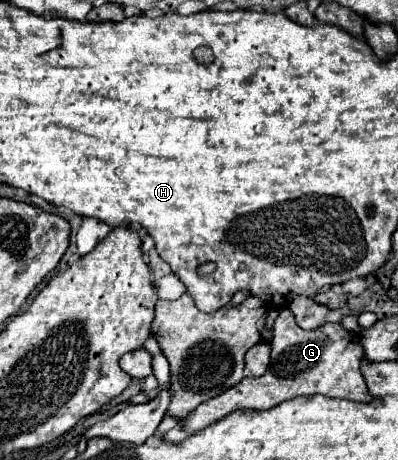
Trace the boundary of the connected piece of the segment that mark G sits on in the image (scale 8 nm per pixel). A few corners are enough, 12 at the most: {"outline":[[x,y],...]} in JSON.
{"outline":[[280,310],[266,374],[198,406],[190,434],[298,396],[372,402],[364,348],[340,322]]}

